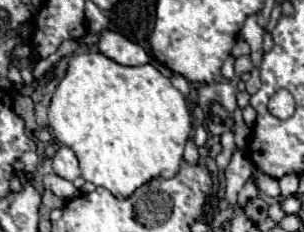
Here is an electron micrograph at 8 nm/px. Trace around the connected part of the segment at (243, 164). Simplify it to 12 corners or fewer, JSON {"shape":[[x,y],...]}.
{"shape":[[235,149],[227,171],[225,199],[237,205],[237,193],[253,175],[247,153]]}

